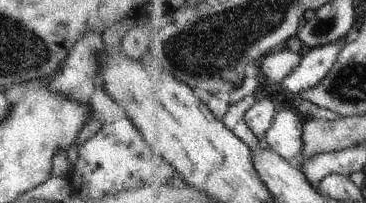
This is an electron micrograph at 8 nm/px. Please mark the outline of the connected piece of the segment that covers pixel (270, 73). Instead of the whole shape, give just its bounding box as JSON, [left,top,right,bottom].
[260,47,305,86]

